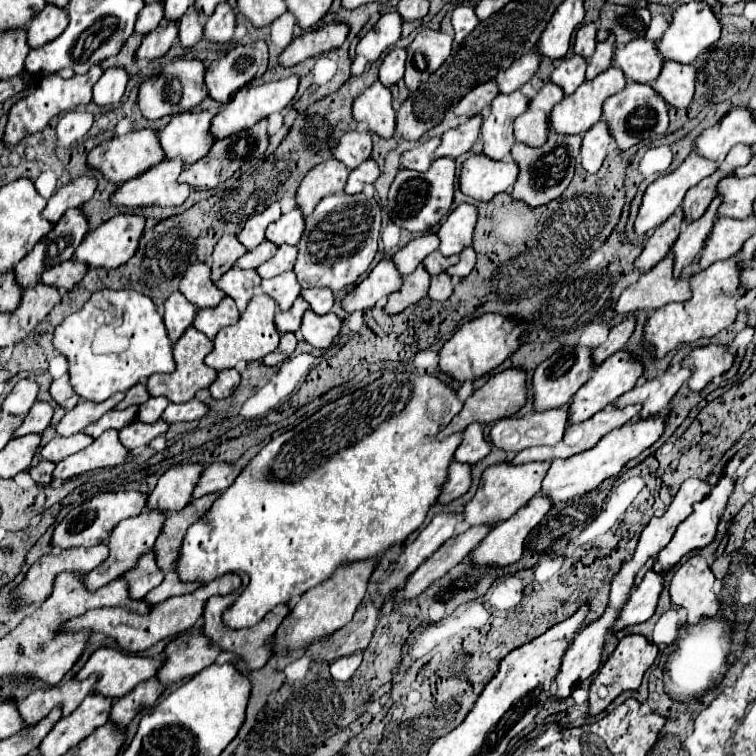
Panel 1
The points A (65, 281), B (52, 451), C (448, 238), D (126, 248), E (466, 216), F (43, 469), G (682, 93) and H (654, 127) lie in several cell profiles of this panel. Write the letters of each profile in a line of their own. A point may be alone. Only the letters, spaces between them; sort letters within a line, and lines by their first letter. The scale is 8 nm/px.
A
B
C E
D
F
G
H

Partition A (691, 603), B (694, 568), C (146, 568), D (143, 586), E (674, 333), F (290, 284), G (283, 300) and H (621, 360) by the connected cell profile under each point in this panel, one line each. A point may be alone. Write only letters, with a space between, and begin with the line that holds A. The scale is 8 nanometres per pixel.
A B
C D
E
F G
H

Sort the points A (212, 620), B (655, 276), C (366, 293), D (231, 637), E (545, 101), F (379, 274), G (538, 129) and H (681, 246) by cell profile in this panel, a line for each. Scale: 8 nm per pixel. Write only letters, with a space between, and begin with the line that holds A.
A D
B
C F
E G
H

